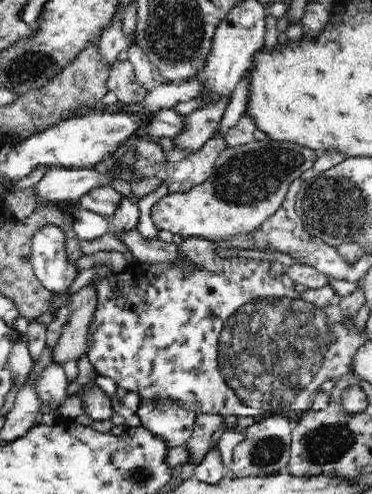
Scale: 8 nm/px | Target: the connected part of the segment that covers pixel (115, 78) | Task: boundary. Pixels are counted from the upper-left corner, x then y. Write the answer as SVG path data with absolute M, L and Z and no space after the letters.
M128 59L111 66L107 87L116 94L117 100L124 104L141 104L147 95L147 91L137 83L133 63Z

